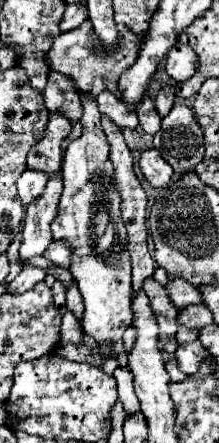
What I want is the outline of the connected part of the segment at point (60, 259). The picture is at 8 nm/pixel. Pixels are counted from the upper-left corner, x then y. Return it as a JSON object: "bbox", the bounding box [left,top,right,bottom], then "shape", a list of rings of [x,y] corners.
{"bbox":[43,240,71,269],"shape":[[[53,240],[43,254],[47,260],[59,267],[69,269],[71,264],[71,251],[64,241]]]}

